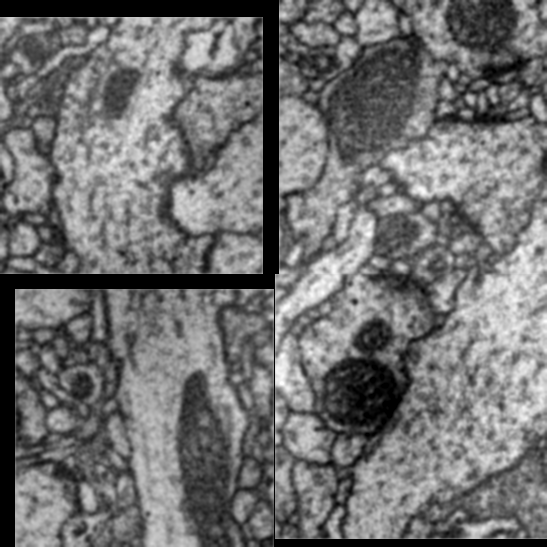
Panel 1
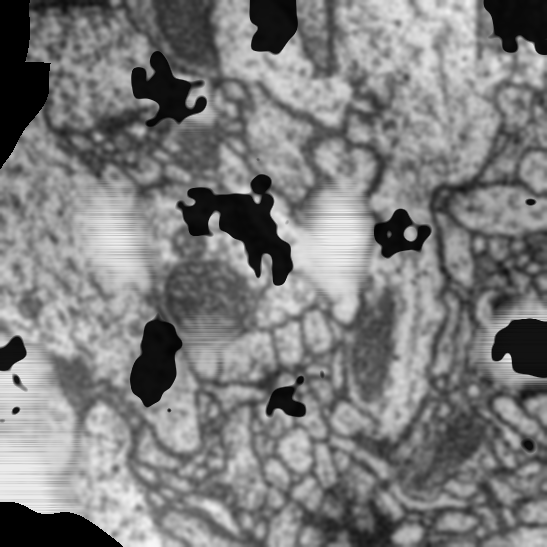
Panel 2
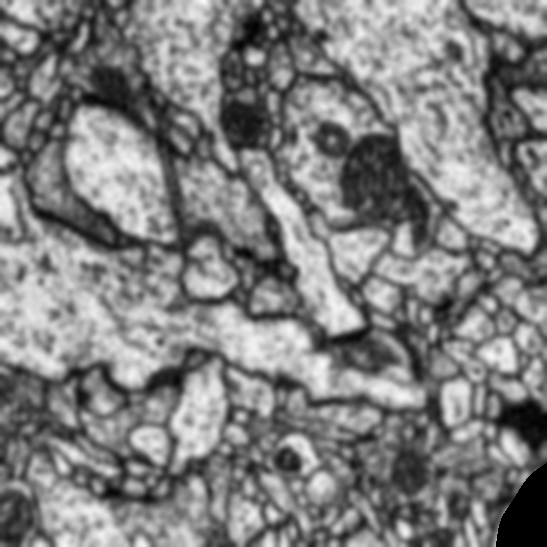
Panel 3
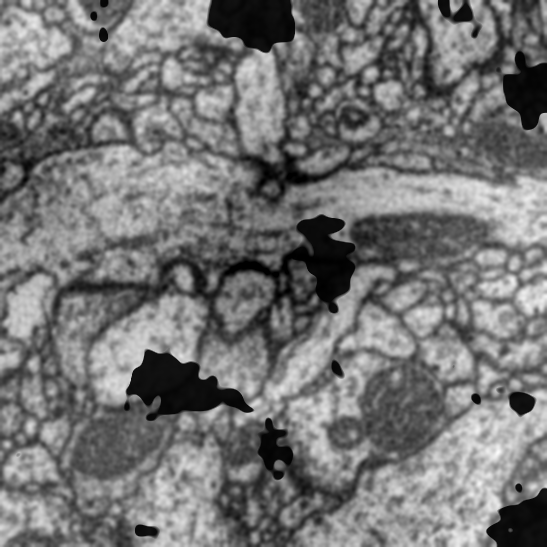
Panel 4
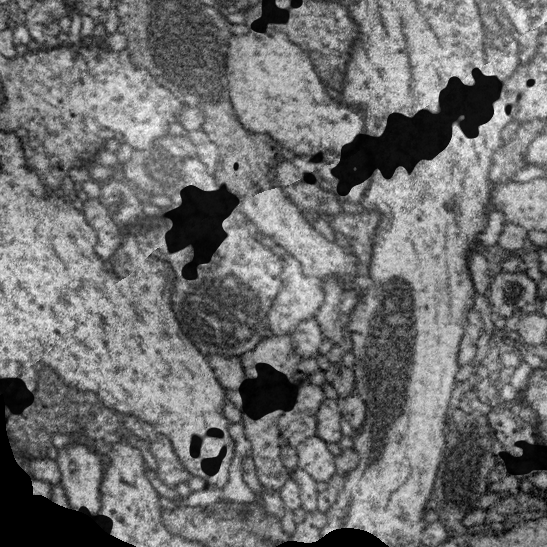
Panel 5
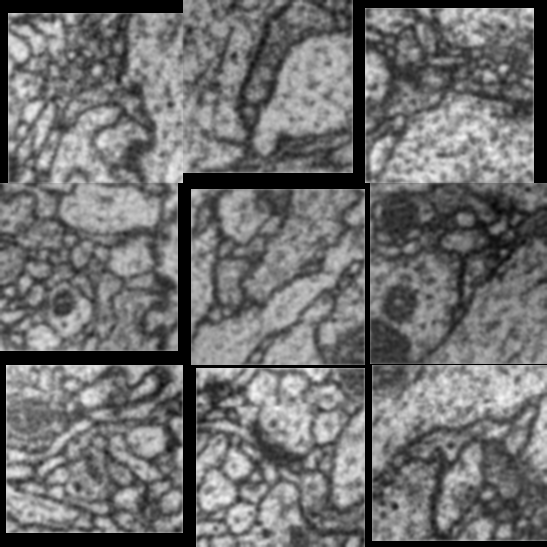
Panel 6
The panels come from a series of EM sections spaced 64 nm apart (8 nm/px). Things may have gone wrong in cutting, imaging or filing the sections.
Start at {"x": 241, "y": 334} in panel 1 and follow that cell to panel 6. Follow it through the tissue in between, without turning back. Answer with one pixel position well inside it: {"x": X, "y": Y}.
{"x": 227, "y": 272}

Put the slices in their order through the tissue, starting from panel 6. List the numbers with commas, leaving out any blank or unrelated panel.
6, 3, 2, 4, 5, 1

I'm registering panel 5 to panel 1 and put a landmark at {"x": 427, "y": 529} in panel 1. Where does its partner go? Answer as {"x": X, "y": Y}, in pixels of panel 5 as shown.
{"x": 151, "y": 451}

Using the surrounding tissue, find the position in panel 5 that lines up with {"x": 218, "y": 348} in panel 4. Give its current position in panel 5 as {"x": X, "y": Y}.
{"x": 269, "y": 158}

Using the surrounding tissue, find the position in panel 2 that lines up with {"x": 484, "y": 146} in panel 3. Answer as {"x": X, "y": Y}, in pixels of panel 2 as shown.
{"x": 107, "y": 361}

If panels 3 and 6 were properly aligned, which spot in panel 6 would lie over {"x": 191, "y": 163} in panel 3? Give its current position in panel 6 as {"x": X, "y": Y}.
{"x": 335, "y": 161}

